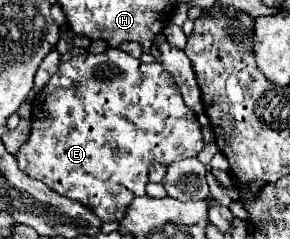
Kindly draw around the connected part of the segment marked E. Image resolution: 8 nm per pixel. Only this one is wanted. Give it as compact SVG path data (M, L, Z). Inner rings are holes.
M106 49L104 53L100 55L92 55L92 53L86 53L86 55L78 55L78 57L72 57L64 63L60 63L58 67L58 73L52 75L52 79L48 81L48 85L40 91L40 95L36 97L34 105L32 105L32 131L30 131L30 137L28 141L18 149L16 153L16 161L18 161L18 167L20 171L24 171L28 177L32 179L38 179L42 183L46 183L52 191L72 199L72 201L78 201L82 203L84 207L88 207L94 215L98 215L98 219L102 223L106 221L120 221L124 217L124 211L128 209L130 201L134 197L140 197L140 195L146 195L146 183L148 183L148 167L152 163L164 163L164 165L170 165L172 161L180 161L180 159L188 159L188 157L196 157L204 147L204 139L202 139L202 131L200 131L200 123L196 121L194 113L186 107L186 103L182 101L182 95L180 95L180 89L178 85L174 83L172 75L168 71L164 71L164 67L160 63L142 63L140 59L134 59L130 57L128 53L120 51L120 49Z

